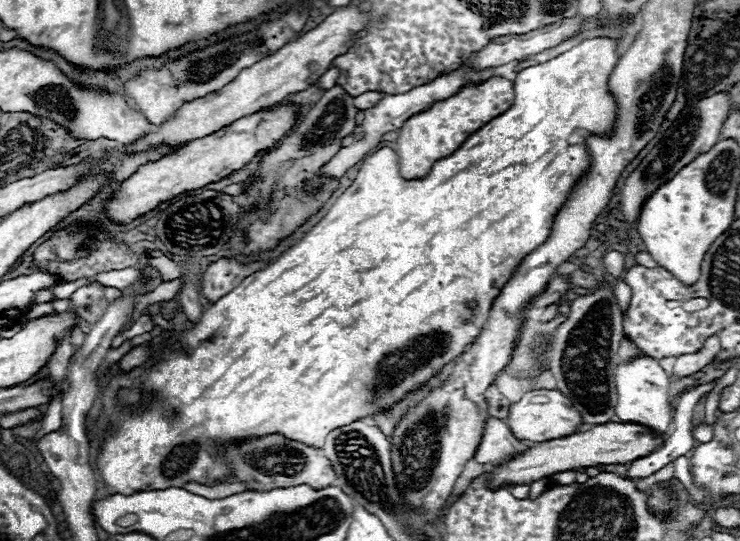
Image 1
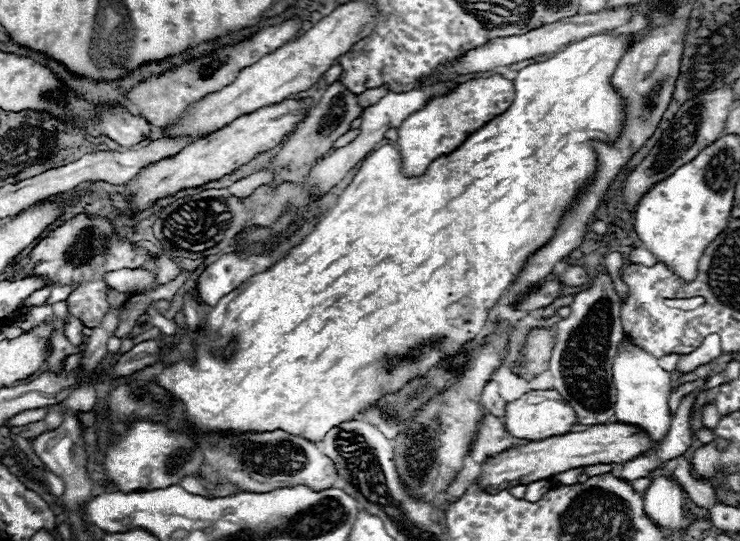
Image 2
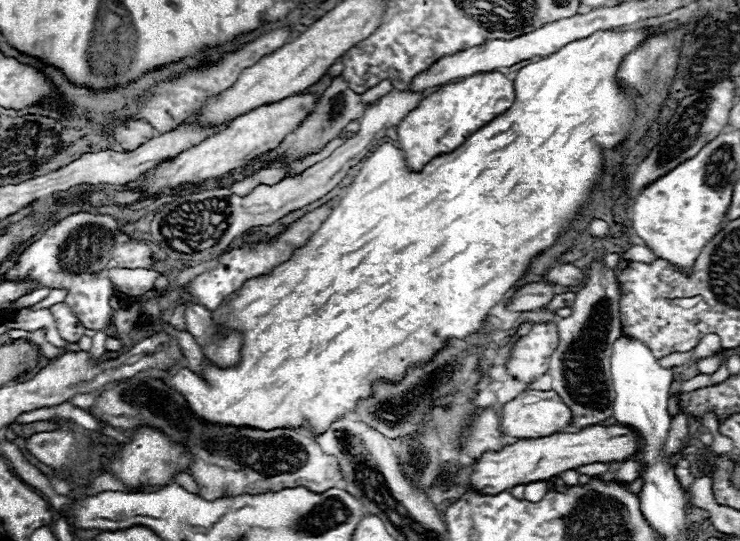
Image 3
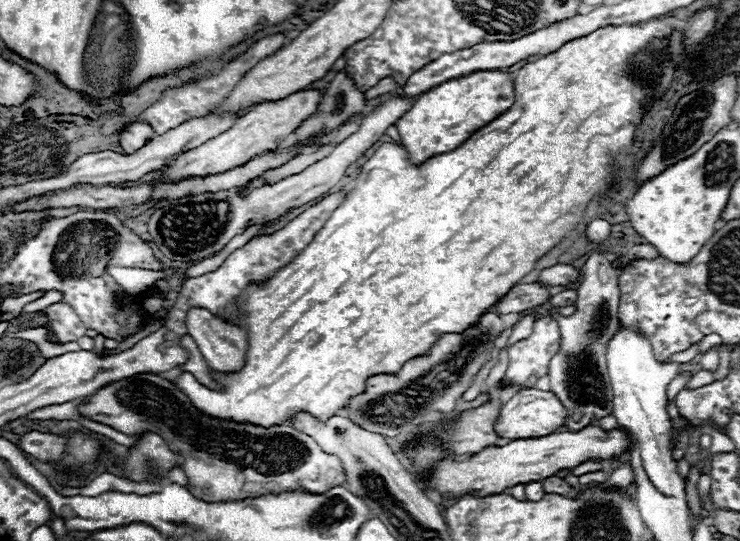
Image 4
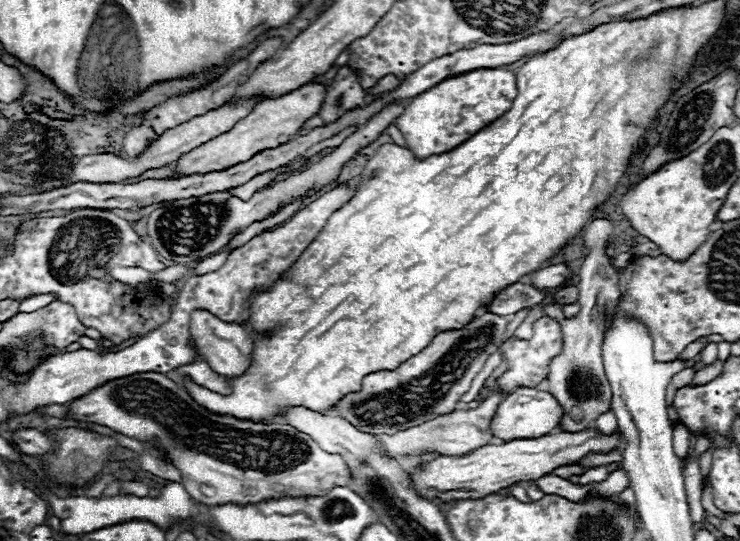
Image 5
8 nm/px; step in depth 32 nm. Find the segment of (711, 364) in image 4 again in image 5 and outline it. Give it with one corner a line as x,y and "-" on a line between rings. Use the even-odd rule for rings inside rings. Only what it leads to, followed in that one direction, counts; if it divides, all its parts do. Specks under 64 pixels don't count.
716,343
708,344
700,354
704,366
709,366
718,359
718,345

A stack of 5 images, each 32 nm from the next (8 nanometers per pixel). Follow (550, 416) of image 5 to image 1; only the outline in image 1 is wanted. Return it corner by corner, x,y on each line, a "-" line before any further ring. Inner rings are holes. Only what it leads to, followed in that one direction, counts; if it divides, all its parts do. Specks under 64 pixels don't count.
532,390
522,396
520,402
510,406
510,414
506,418
506,424
510,424
510,430
514,436
522,440
532,440
532,442
546,442
554,438
564,438
580,430
582,416
580,412
572,406
572,402
558,390

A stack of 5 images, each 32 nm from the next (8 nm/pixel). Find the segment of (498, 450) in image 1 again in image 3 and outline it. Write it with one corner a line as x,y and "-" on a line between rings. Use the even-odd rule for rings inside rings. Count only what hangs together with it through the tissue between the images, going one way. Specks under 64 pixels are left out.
482,410
474,422
472,428
464,436
464,452
468,452
470,458
480,458
488,450
502,450
508,444
514,444
516,438
506,436
500,432
500,418
492,410

